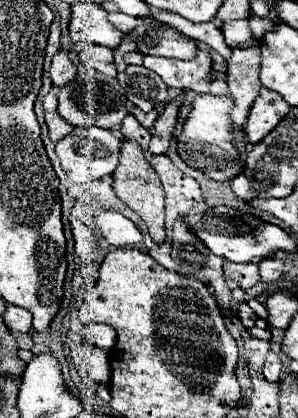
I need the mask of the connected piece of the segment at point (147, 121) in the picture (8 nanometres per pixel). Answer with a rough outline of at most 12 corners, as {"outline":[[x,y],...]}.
{"outline":[[133,108],[133,116],[141,122],[141,126],[151,128],[157,110],[143,112]]}

